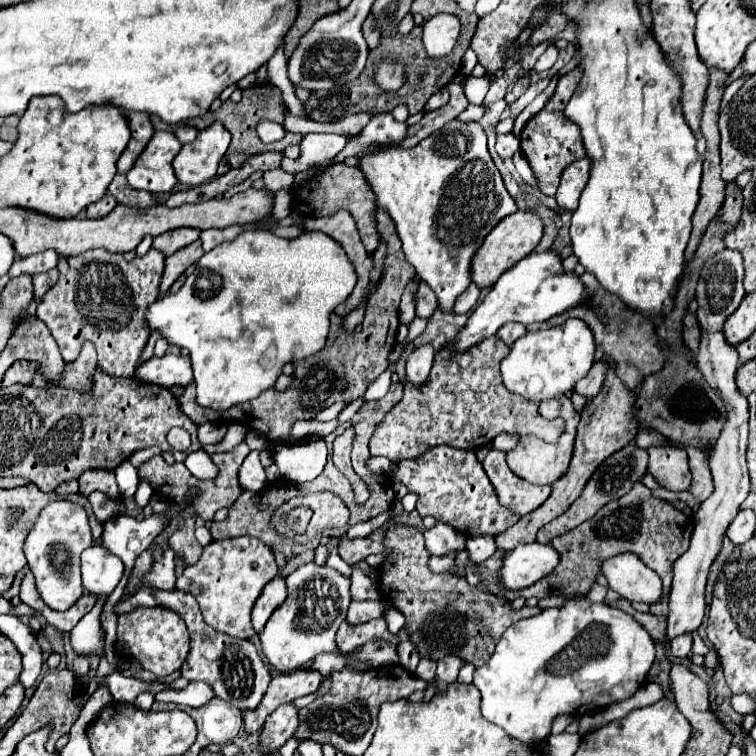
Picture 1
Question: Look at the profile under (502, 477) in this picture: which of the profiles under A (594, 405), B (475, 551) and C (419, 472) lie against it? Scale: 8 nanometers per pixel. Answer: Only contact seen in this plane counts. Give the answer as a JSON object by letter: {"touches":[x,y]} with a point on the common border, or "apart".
{"A":{"touches":[539,505]},"B":"apart","C":{"touches":[496,492]}}

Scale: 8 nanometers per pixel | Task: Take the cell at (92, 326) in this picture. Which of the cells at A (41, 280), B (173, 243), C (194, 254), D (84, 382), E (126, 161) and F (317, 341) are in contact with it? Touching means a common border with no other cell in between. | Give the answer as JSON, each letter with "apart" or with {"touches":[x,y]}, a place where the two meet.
{"A":{"touches":[55,283]},"B":{"touches":[159,251]},"C":{"touches":[161,276]},"D":{"touches":[81,349]},"E":"apart","F":{"touches":[143,315]}}

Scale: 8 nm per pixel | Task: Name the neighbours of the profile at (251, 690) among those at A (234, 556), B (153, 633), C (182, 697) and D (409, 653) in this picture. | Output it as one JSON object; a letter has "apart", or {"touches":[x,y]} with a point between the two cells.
{"A":{"touches":[205,621]},"B":{"touches":[186,629]},"C":{"touches":[207,682]},"D":"apart"}

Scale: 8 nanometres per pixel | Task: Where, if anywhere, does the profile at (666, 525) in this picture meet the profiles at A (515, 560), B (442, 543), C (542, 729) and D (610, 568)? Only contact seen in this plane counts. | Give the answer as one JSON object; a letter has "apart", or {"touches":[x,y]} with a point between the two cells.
{"A":{"touches":[553,569]},"B":"apart","C":{"touches":[576,596]},"D":{"touches":[644,565]}}

